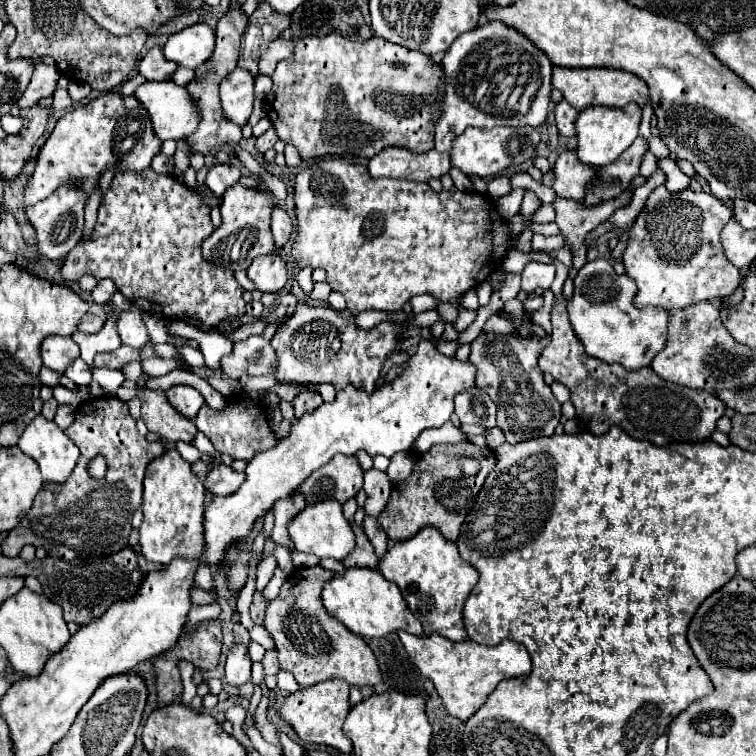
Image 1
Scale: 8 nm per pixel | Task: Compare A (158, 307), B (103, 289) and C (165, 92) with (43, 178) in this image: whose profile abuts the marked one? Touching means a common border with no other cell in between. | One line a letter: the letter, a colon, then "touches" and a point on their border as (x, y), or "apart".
A: touches (133, 170)
B: apart
C: touches (149, 116)

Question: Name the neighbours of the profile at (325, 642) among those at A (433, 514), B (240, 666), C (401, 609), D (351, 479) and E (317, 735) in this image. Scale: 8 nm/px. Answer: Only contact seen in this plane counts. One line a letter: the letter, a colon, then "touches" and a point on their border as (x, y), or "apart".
A: apart
B: apart
C: touches (334, 616)
D: apart
E: touches (326, 680)

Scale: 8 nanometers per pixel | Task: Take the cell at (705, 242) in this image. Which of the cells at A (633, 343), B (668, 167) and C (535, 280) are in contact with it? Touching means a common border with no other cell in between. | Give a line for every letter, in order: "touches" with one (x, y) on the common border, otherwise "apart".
A: touches (635, 293)
B: touches (674, 191)
C: apart

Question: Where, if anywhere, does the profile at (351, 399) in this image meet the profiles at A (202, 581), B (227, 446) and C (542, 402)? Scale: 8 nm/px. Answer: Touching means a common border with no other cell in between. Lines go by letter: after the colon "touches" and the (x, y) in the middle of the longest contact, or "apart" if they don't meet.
A: touches (208, 566)
B: touches (264, 450)
C: touches (475, 371)

